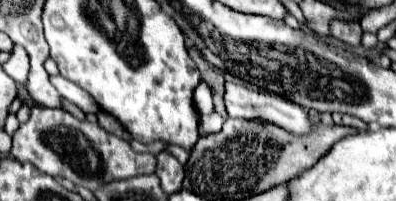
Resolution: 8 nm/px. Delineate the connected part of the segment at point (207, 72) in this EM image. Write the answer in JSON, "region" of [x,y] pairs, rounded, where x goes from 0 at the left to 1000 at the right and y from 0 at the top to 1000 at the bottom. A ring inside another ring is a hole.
{"region":[[[492,234],[477,244],[477,274],[482,294],[497,313],[503,353],[508,353],[508,393],[533,433],[533,473],[538,473],[538,512],[543,512],[543,552],[558,562],[558,582],[573,582],[568,562],[568,532],[563,532],[563,383],[503,274],[503,254]]]}

